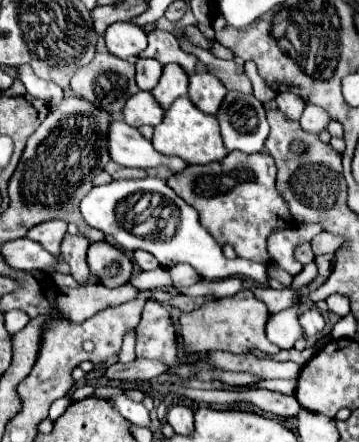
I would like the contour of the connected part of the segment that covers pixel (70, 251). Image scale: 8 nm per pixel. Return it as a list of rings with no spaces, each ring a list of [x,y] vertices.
[[[78,233],[78,235],[66,235],[62,241],[62,257],[64,261],[70,265],[70,273],[76,281],[84,283],[90,275],[88,263],[86,263],[86,249],[88,249],[90,241]]]

